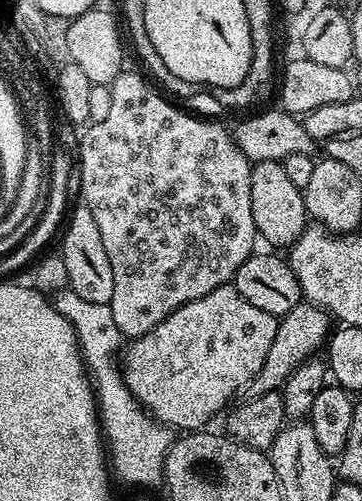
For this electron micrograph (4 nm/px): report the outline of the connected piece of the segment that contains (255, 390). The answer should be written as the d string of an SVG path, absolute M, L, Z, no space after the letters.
M302 303L291 307L291 311L287 311L279 318L275 339L271 339L271 351L267 351L267 359L263 359L263 367L255 371L255 379L245 384L244 396L250 398L264 393L278 392L302 363L322 352L323 346L328 342L330 332L331 318L318 305Z

